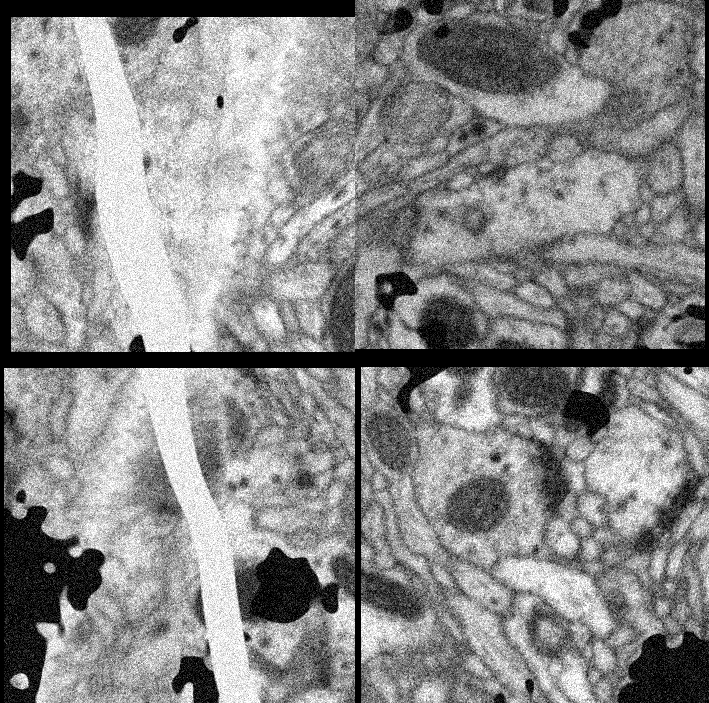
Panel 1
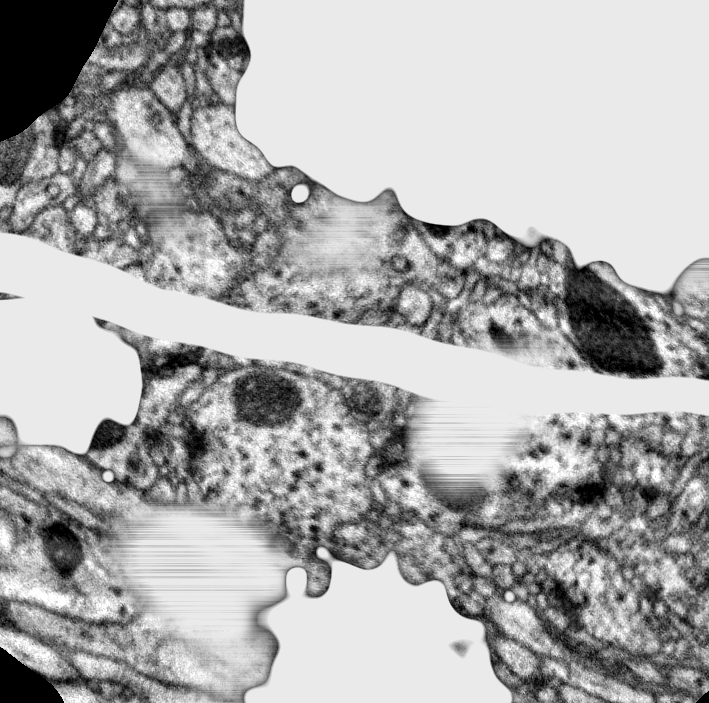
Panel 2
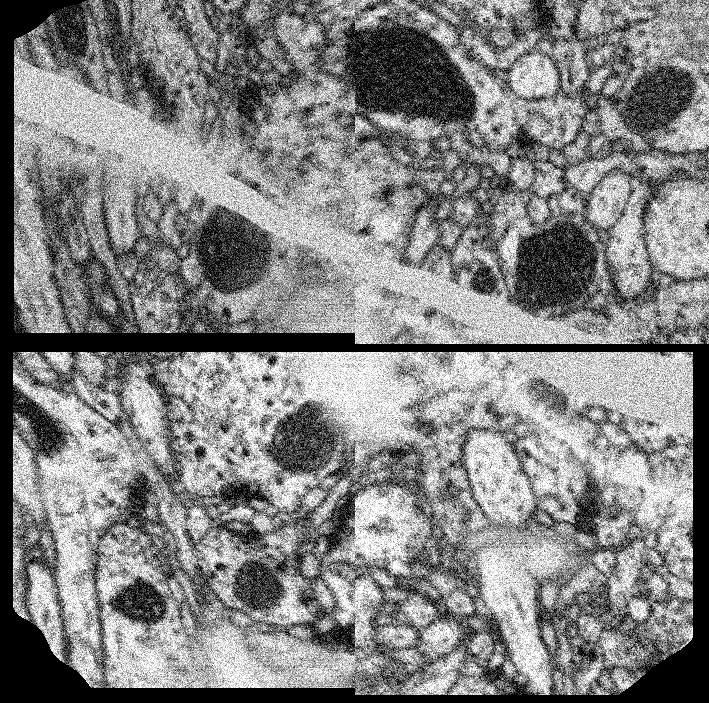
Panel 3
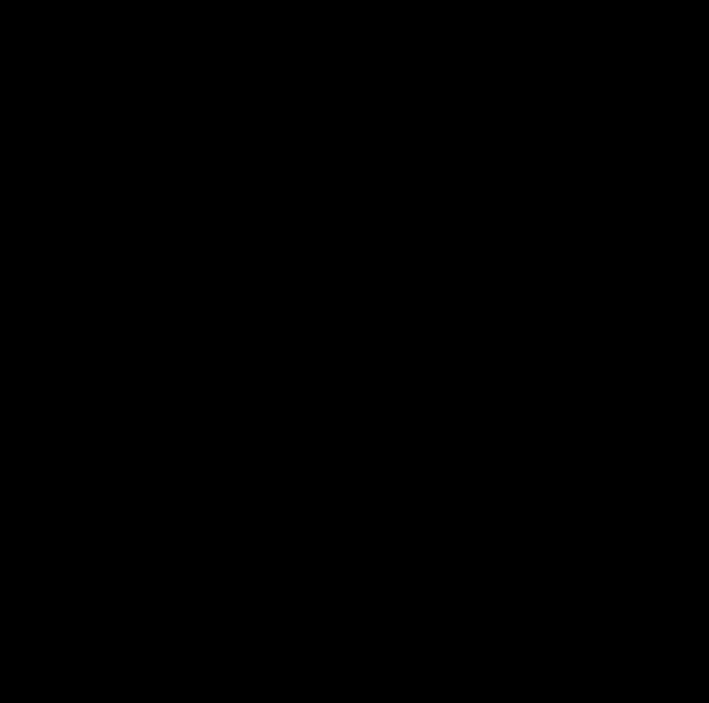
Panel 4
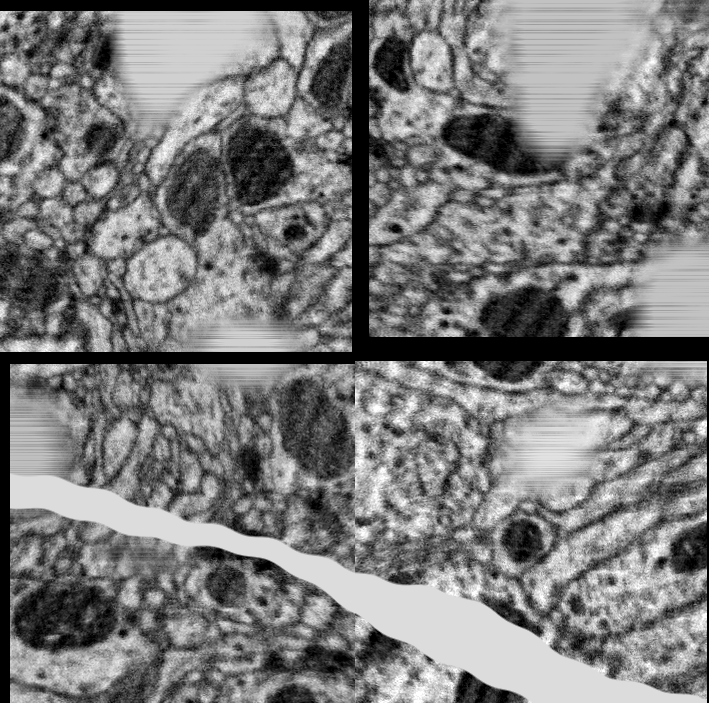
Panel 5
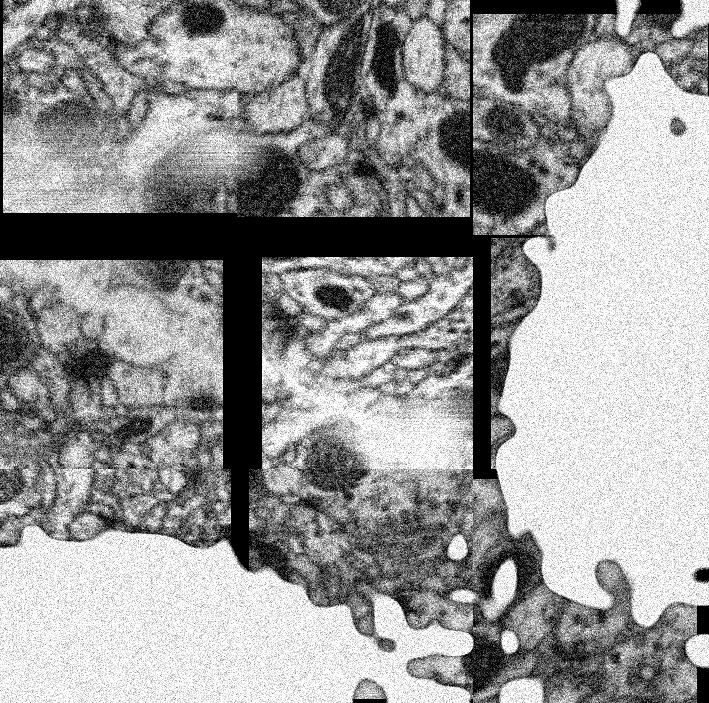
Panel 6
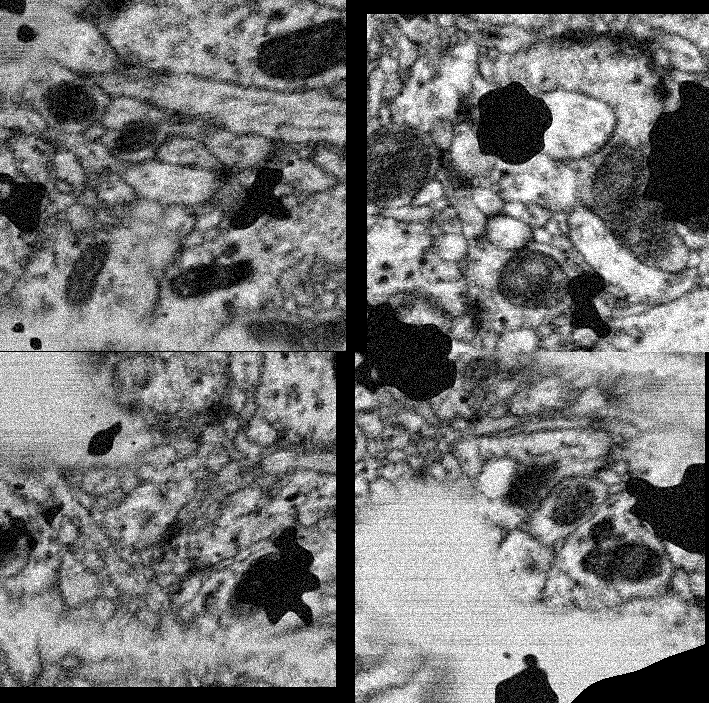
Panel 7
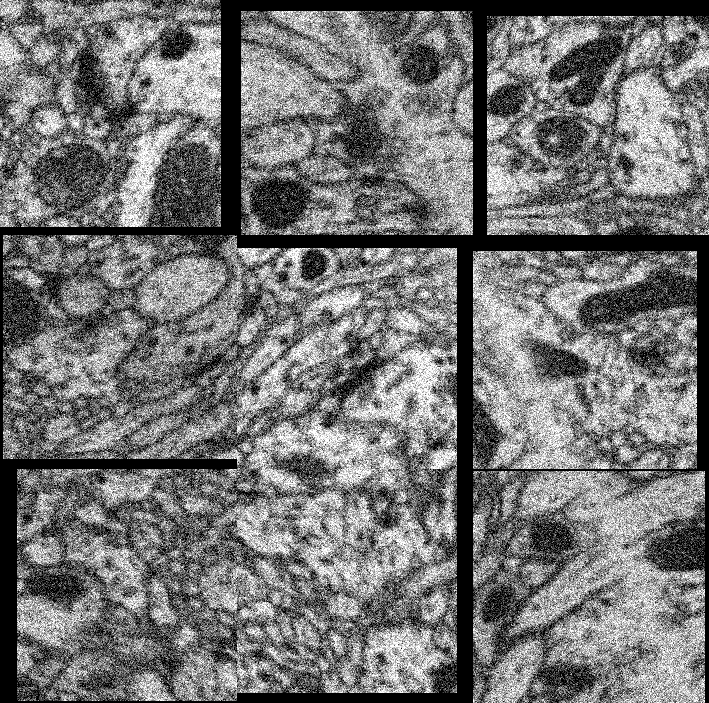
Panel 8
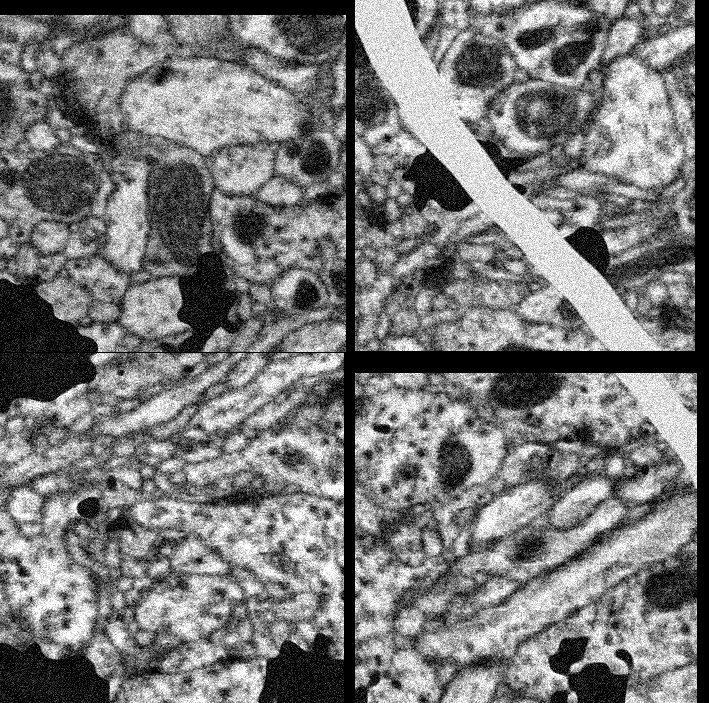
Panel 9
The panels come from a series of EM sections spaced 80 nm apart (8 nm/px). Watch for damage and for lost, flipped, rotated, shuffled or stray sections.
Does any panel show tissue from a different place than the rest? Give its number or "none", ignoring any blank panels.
1

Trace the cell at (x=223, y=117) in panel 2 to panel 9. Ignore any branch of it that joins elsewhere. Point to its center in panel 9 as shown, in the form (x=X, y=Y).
(x=170, y=305)

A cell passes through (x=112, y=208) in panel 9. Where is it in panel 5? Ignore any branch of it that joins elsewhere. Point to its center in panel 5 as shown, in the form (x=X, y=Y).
(x=200, y=111)

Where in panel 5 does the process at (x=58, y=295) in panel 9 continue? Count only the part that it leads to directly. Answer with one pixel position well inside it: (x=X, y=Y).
(x=90, y=272)

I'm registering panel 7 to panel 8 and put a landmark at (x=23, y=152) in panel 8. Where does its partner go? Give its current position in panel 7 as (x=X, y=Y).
(x=489, y=314)

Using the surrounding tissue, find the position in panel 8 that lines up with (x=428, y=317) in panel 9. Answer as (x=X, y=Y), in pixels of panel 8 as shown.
(x=448, y=301)

